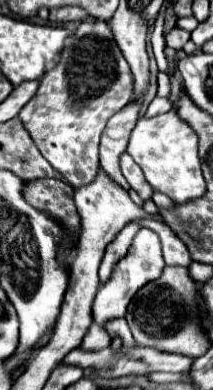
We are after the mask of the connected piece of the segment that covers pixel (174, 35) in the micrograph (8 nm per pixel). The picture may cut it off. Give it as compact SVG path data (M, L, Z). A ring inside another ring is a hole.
M174 27L172 31L166 33L166 45L172 47L172 49L182 49L182 45L190 39L190 33L184 31L184 29L178 29Z

